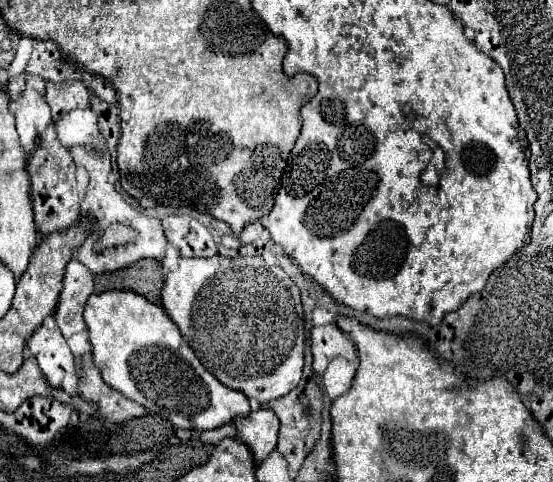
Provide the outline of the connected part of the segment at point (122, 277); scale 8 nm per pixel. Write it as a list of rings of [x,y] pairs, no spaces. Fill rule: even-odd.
[[[146,258],[124,270],[112,274],[98,274],[94,278],[96,292],[104,290],[132,290],[136,294],[144,294],[150,302],[160,304],[160,290],[164,284],[164,270],[158,260]]]

